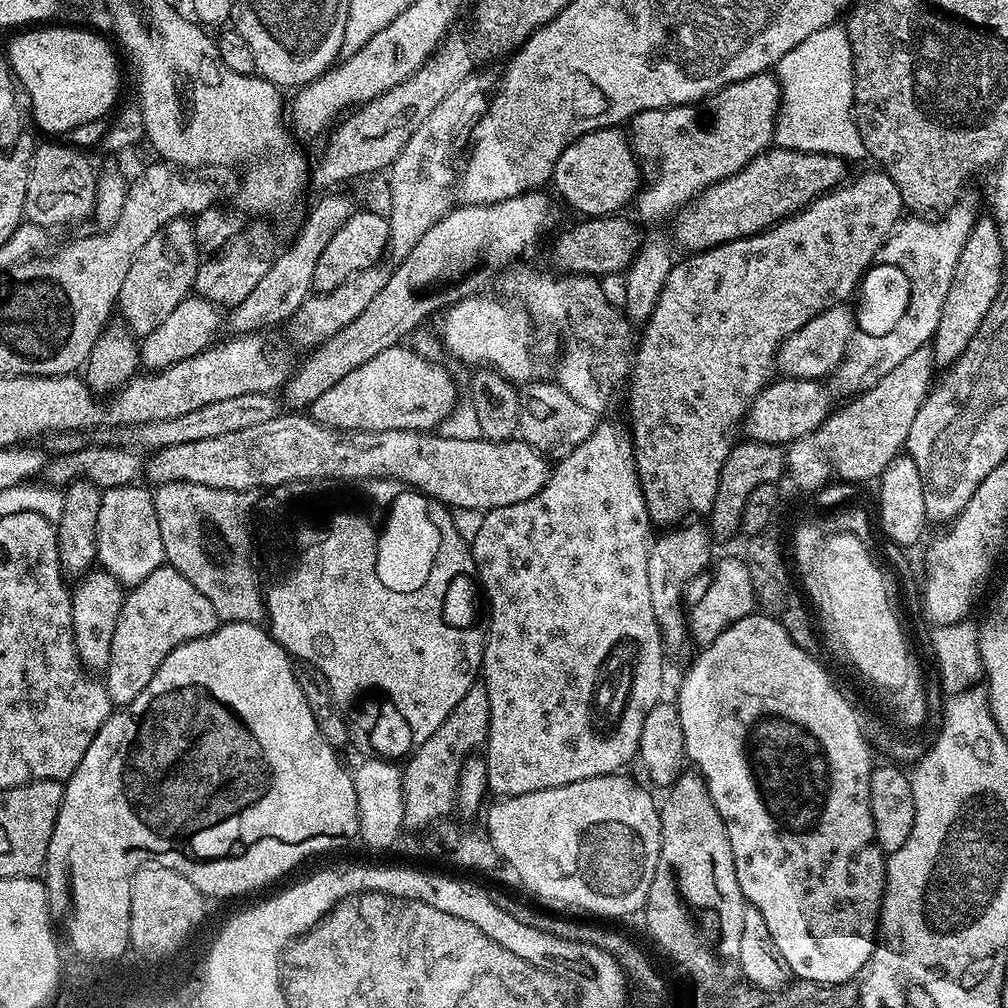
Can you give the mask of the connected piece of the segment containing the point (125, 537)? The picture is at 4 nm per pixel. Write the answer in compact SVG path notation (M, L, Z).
M139 483L123 484L101 491L97 520L96 559L103 571L114 574L125 586L140 584L154 570L165 567L162 530L158 530L158 514L154 510L153 493Z

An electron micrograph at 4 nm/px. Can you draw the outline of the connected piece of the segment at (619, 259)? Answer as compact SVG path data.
M623 215L593 216L581 219L581 224L568 228L552 244L551 267L560 274L575 274L577 276L594 276L601 278L614 273L623 273L640 250L642 235L628 220L623 220Z

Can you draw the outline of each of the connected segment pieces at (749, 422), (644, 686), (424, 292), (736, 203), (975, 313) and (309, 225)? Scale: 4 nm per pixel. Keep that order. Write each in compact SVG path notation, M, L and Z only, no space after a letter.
M773 379L771 384L753 398L748 415L742 421L743 435L749 441L787 446L792 441L810 434L830 415L830 407L828 408L830 392L822 385L820 380Z
M601 419L590 434L590 438L586 438L586 442L582 442L570 455L559 457L555 461L546 486L542 486L542 490L538 494L534 494L534 498L526 498L526 502L514 502L514 506L502 506L501 508L495 508L484 513L482 526L479 527L478 534L475 534L470 542L472 557L476 563L476 575L480 578L482 591L486 597L486 603L490 613L484 642L482 687L484 687L486 694L490 698L490 726L488 727L488 739L486 741L488 787L493 793L496 792L495 795L500 798L505 796L521 796L522 794L530 794L534 790L546 790L547 788L566 786L570 782L578 782L579 780L594 778L595 776L610 776L624 770L624 767L631 760L633 763L637 759L640 751L642 721L646 718L646 714L650 714L650 710L654 710L656 704L661 703L663 697L660 695L664 692L664 655L666 655L666 649L664 647L664 639L660 636L660 627L654 618L654 606L650 606L650 577L646 574L648 550L650 547L650 535L648 536L650 521L648 519L644 495L642 494L642 486L638 482L638 470L636 469L636 459L634 458L634 446L632 445L632 433L621 421L620 424L616 420Z
M533 190L493 204L461 203L438 222L434 222L434 226L430 226L430 230L426 230L426 234L418 238L418 246L414 246L414 250L406 254L401 264L392 268L386 286L382 286L380 293L371 300L370 306L366 306L366 310L362 310L362 314L358 314L358 318L354 318L350 326L338 330L334 338L311 349L301 364L299 361L298 367L288 377L288 382L282 389L283 395L288 395L289 402L296 407L293 409L307 409L315 400L322 398L322 394L326 394L326 390L330 390L334 382L342 382L342 378L346 378L350 370L358 370L358 366L362 366L362 362L370 362L374 354L382 354L382 350L390 350L407 341L425 323L424 319L431 312L439 313L447 309L448 305L457 304L459 300L465 300L467 296L475 296L487 289L484 287L488 280L494 279L500 271L503 273L515 256L522 255L524 248L530 247L551 226L553 197L548 197L546 193L544 190Z
M779 146L769 147L768 151L761 152L740 172L726 178L717 184L711 184L706 191L701 192L695 200L685 204L675 216L671 217L672 236L685 253L705 252L707 248L716 248L731 240L743 236L757 236L760 232L772 227L773 224L785 220L786 217L799 212L820 196L825 196L834 188L845 183L849 175L849 165L838 156L818 154L817 152L795 152L789 148Z
M977 215L974 226L970 230L970 238L966 238L966 246L962 246L962 254L958 254L958 266L954 266L954 278L950 278L950 291L946 293L946 302L942 305L942 318L938 318L938 330L930 341L930 347L941 365L948 366L957 360L970 346L974 334L978 334L978 326L982 326L982 318L990 314L990 306L998 298L1000 289L1005 287L1004 260L1006 254L1002 250L1002 238L998 234L998 226L991 215Z
M336 190L321 196L324 197L309 210L300 233L292 240L292 245L281 256L279 253L273 259L265 276L262 277L262 282L258 282L258 286L254 286L254 290L250 290L250 294L246 294L246 298L238 302L227 315L226 324L227 327L229 324L233 328L233 333L260 334L268 330L264 328L272 328L280 323L283 325L291 320L292 315L304 305L304 301L313 295L312 283L318 258L322 255L322 250L326 250L330 238L338 234L338 230L351 218L354 211L354 200L351 195L343 196L340 190Z

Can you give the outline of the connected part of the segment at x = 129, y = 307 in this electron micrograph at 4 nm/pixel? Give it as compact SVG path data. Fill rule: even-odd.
M188 218L166 222L138 250L134 262L130 262L130 271L126 282L122 282L118 312L125 316L127 327L137 337L149 336L174 311L174 306L182 302L196 287L196 275L202 263L202 253L196 244L196 230L193 221Z

